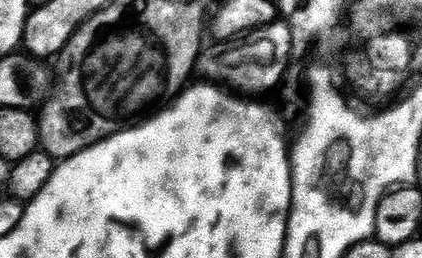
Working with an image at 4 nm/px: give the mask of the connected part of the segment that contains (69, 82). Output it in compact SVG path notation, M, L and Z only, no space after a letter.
M93 20L85 21L76 31L76 35L72 35L72 39L60 54L58 69L56 65L56 88L40 109L38 123L40 145L55 159L71 157L90 145L104 141L104 123L92 113L92 103L86 101L82 93L82 85L84 85L82 81L88 81L86 79L88 73L84 71L86 51L92 49L96 43L100 43L100 36L94 41L88 41L92 35L100 35L99 26Z

